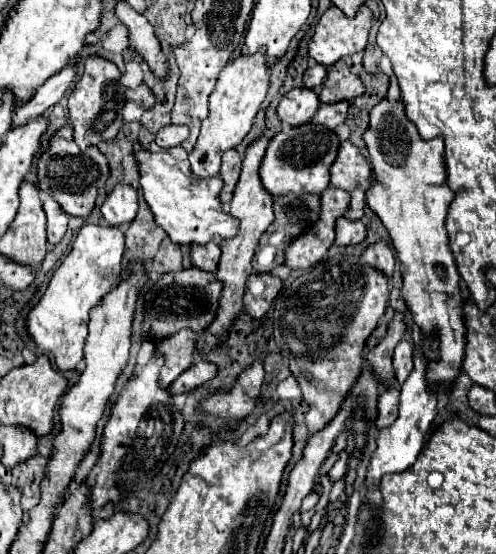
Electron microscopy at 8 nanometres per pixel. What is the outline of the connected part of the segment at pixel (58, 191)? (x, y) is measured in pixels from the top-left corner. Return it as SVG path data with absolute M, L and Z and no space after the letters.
M70 124L54 132L54 136L48 142L48 148L38 156L36 168L38 168L40 190L52 196L70 216L80 216L80 218L86 218L92 212L98 188L102 188L110 176L106 156L98 150L98 146L80 150L72 138Z

